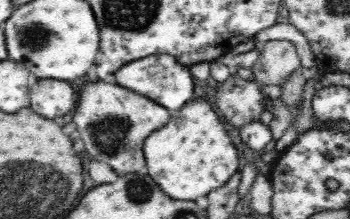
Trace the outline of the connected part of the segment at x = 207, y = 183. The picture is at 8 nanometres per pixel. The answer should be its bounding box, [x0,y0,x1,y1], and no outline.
[143,99,239,202]

